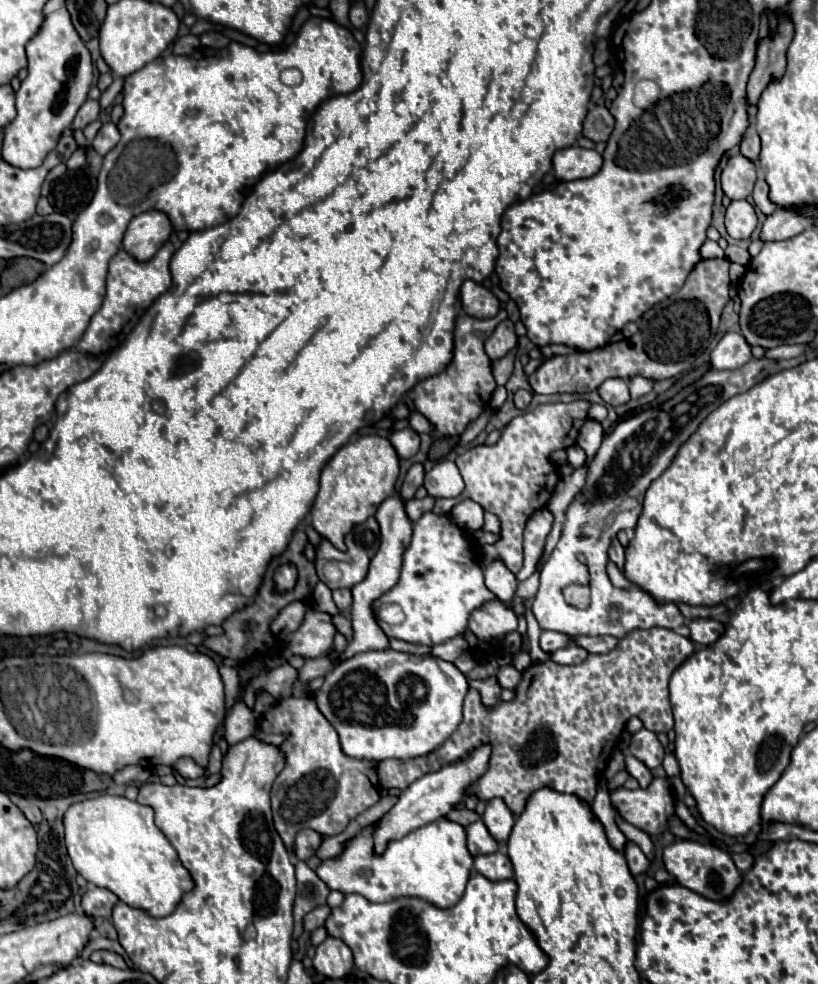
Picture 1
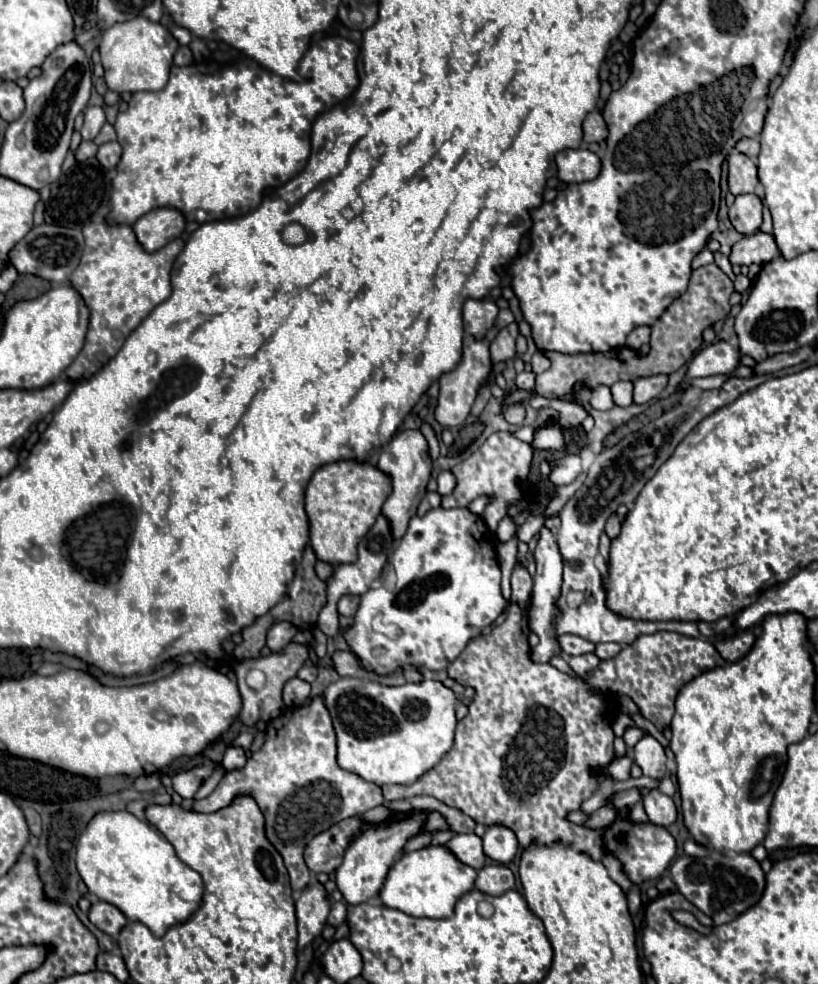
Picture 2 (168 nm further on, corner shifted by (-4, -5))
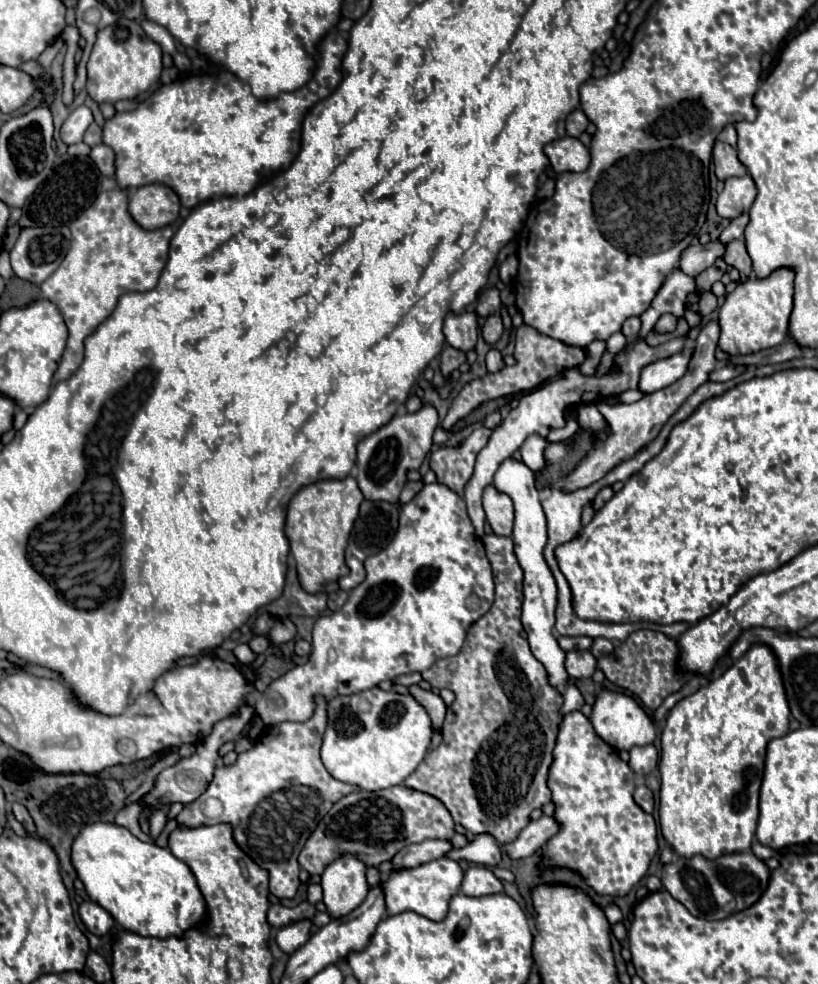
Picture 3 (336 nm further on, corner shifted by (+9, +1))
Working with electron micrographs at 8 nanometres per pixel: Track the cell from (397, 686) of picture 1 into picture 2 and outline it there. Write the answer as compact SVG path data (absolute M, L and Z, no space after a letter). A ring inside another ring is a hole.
M341 677L321 693L337 733L337 763L375 785L413 783L453 747L457 695L437 679L399 687Z

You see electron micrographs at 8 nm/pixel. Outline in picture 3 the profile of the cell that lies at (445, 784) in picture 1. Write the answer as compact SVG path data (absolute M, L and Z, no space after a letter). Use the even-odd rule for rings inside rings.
M344 855L326 867L320 885L324 891L322 901L326 913L332 919L340 919L352 913L366 899L366 867L358 859L352 859L352 855Z

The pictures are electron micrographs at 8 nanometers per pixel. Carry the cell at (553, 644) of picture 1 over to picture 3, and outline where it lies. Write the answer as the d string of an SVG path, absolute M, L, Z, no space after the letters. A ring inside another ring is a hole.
M558 637L558 643L564 651L578 651L578 649L590 649L592 647L590 637Z

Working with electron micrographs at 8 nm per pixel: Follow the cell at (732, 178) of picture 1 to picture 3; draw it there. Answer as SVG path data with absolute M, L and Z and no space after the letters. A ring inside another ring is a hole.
M716 141L712 159L714 159L714 167L716 167L716 177L720 181L726 181L728 177L742 177L746 173L744 165L738 159L736 149L730 147L728 143Z

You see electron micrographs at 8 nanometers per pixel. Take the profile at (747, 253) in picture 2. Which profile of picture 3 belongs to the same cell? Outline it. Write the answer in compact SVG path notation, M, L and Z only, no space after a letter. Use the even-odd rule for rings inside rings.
M710 241L708 245L692 245L682 251L678 267L682 273L698 277L704 269L708 269L716 261L716 257L722 255L724 255L724 245L720 241Z

